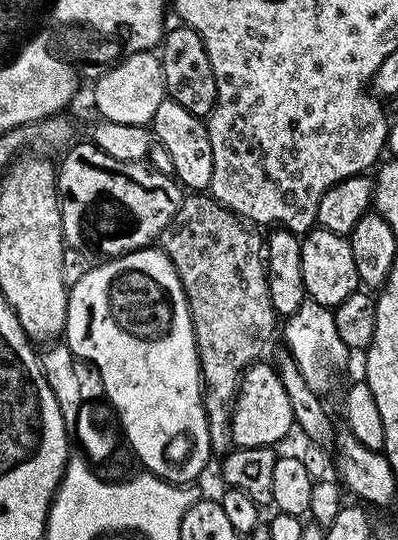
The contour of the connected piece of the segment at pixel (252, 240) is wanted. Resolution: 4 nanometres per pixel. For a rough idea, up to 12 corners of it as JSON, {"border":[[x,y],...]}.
{"border":[[212,195],[159,240],[189,298],[209,449],[279,331],[263,239]]}

